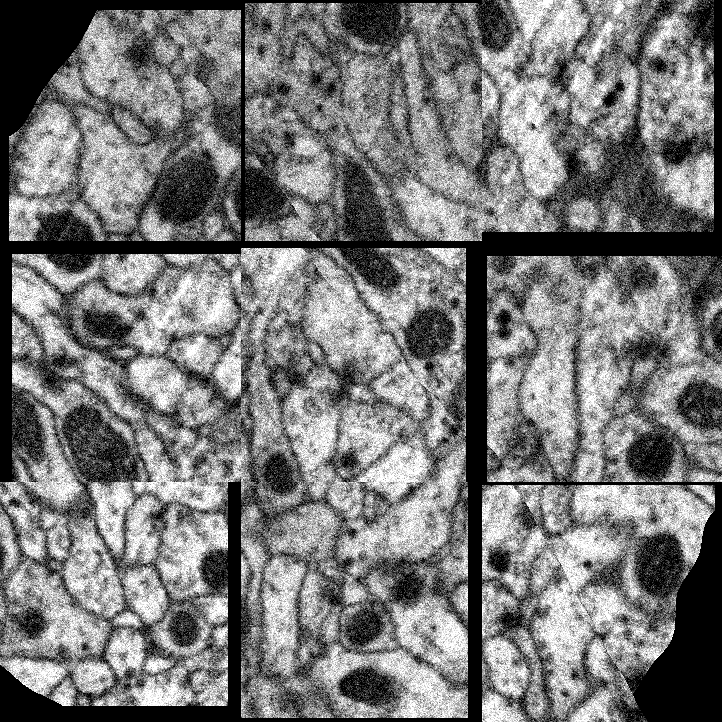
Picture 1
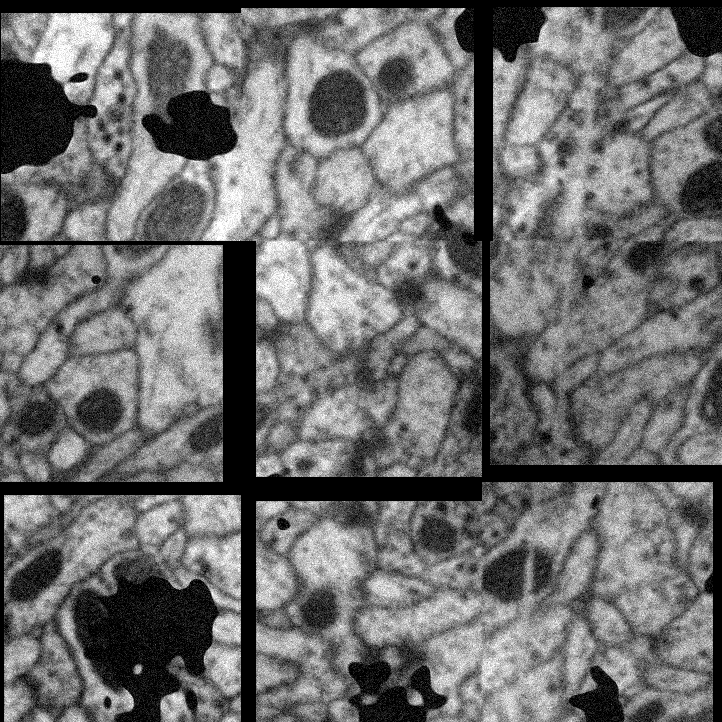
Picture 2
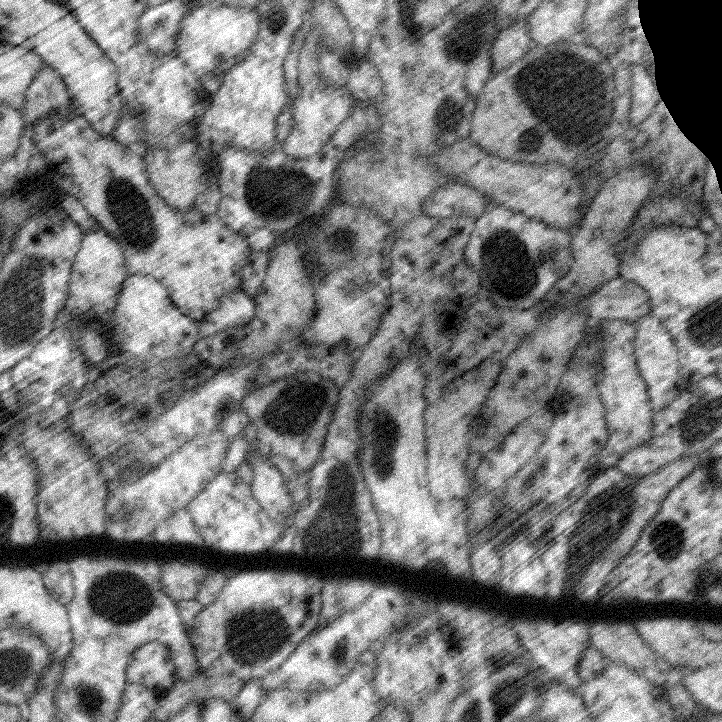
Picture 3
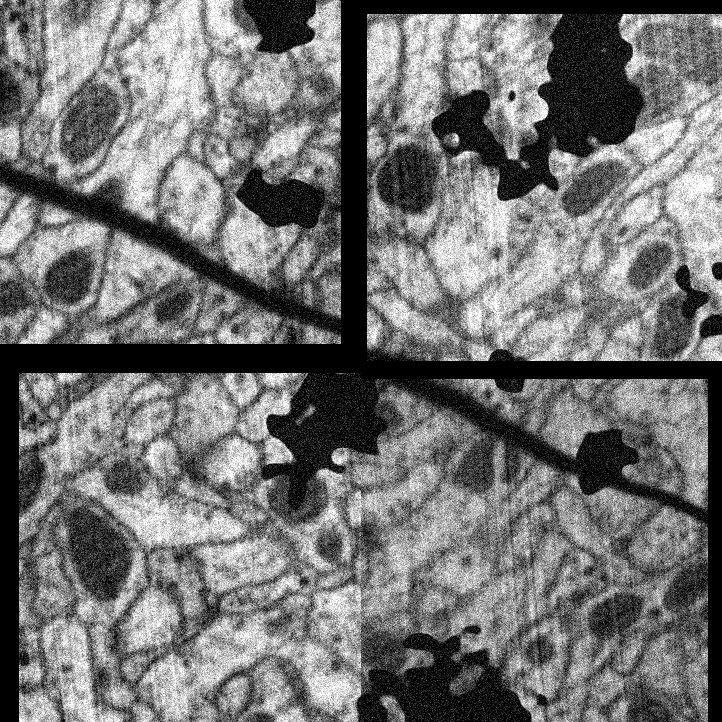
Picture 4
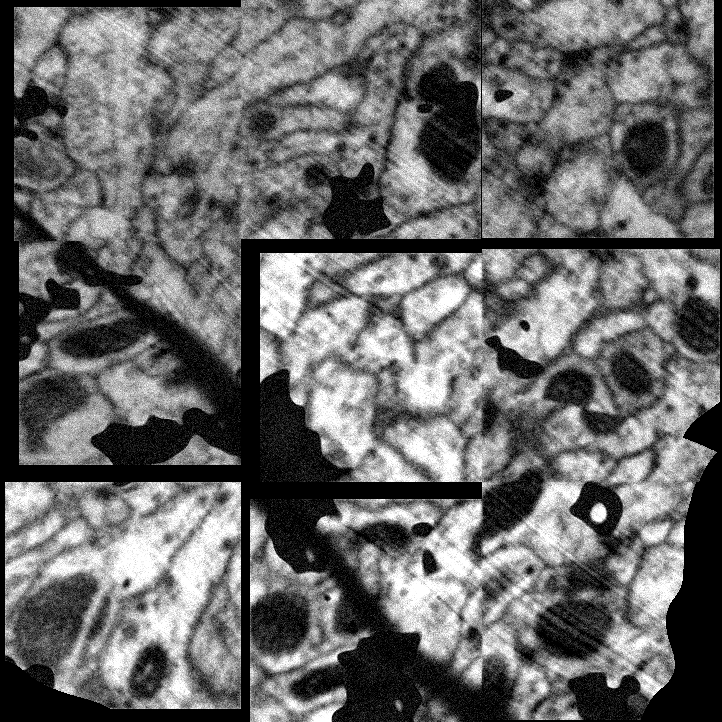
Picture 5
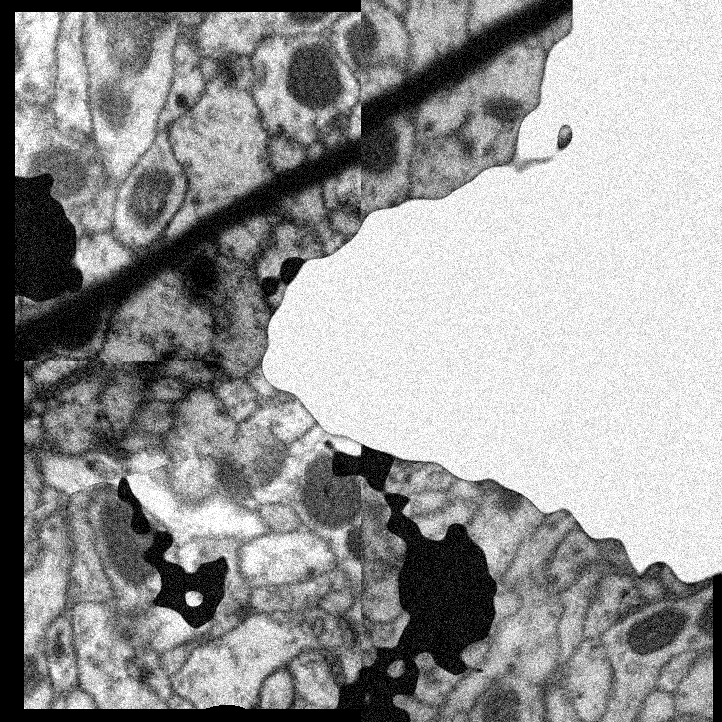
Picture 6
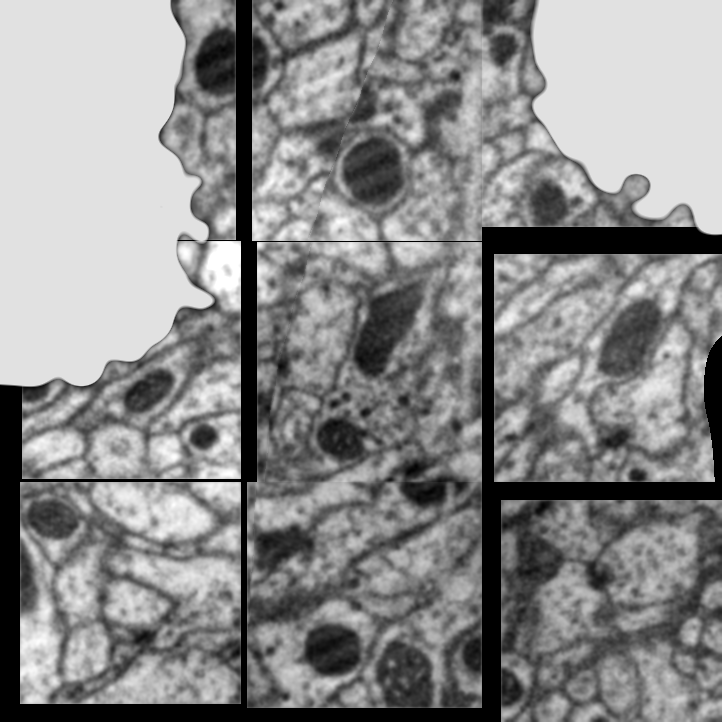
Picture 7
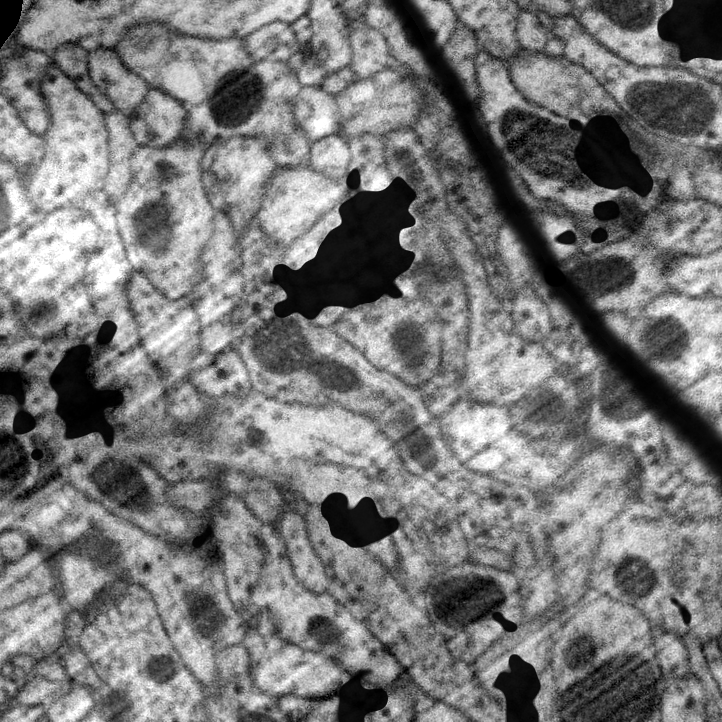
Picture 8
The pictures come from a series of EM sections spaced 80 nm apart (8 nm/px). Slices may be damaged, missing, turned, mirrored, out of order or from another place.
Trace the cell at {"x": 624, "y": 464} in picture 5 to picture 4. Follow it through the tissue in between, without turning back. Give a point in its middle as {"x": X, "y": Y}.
{"x": 20, "y": 222}

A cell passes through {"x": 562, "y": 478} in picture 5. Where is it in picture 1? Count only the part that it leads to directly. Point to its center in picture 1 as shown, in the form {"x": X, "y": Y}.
{"x": 144, "y": 519}

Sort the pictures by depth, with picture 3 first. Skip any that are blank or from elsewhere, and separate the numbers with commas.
3, 8, 1, 7, 2, 4, 6, 5

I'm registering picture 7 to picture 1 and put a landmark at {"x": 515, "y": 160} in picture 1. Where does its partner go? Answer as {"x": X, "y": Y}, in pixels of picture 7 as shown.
{"x": 512, "y": 440}

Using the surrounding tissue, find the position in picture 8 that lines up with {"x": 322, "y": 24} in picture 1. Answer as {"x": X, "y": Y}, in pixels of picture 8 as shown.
{"x": 508, "y": 580}

